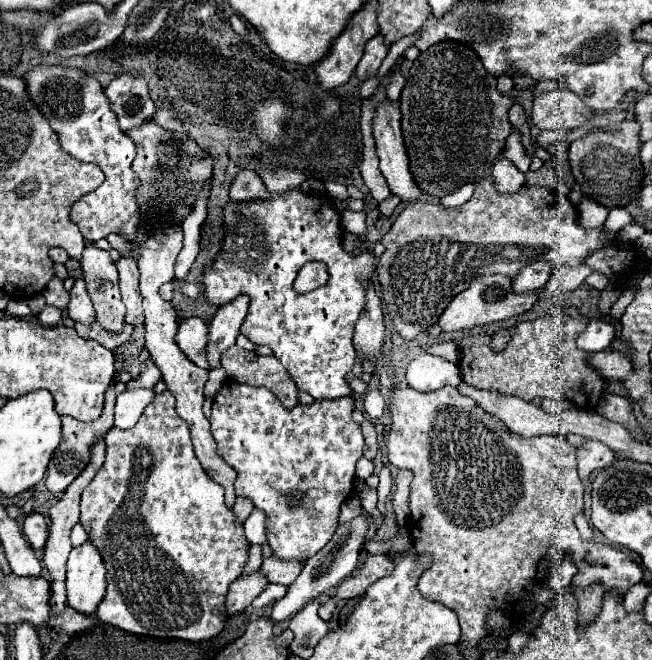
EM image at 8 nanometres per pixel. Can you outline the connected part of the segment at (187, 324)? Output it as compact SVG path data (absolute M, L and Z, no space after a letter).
M201 318L179 320L175 334L177 346L193 364L209 370L209 364L205 364L205 340L207 340L207 326L203 324Z

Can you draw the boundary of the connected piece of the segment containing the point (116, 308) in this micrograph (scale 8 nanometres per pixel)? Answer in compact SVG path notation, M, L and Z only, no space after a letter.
M87 242L87 248L85 248L83 258L81 258L81 266L83 266L83 278L87 280L89 296L91 296L93 306L95 306L95 322L101 328L105 328L107 332L119 334L125 326L125 304L121 300L121 294L119 294L119 276L117 276L115 262L109 258L109 254L105 250L99 250Z

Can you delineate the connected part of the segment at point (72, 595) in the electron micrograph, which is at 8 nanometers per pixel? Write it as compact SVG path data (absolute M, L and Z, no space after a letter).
M91 542L75 546L67 560L67 604L93 614L105 596L105 566Z

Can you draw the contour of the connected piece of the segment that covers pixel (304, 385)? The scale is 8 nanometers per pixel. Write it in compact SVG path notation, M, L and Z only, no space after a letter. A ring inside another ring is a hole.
M289 188L287 192L277 194L277 196L271 196L271 198L267 198L267 200L249 200L249 202L229 202L229 204L225 204L225 206L223 206L223 234L225 234L225 236L223 236L221 250L219 250L217 258L211 262L209 268L203 270L201 282L203 282L203 288L205 288L205 302L207 302L211 308L219 310L219 308L231 304L239 294L249 296L249 310L247 310L247 316L245 316L245 320L243 320L243 324L241 324L241 334L245 334L253 344L265 344L265 346L269 346L269 348L273 350L273 354L279 358L279 362L289 370L289 374L293 376L293 380L295 380L295 384L297 384L297 388L299 388L301 392L311 394L315 400L335 400L335 398L341 398L341 396L349 396L349 394L351 394L351 388L347 386L347 376L351 374L351 370L353 370L353 366L355 366L355 360L357 360L355 350L353 350L353 342L351 342L351 340L353 340L353 330L355 330L355 324L357 324L359 316L361 316L363 310L365 310L365 304L367 304L367 286L373 284L373 278L375 278L375 276L373 276L373 272L375 272L375 256L379 257L385 252L384 246L379 242L378 244L369 244L365 238L355 236L355 234L351 234L351 232L345 232L345 236L343 236L341 214L337 212L333 200L331 200L327 194L303 192L301 188ZM361 248L371 250L375 256L369 254L369 252L363 252L363 254L357 254L357 256L355 256L355 254L347 254L347 252L355 252L355 250L361 250ZM311 260L321 260L321 262L327 264L327 268L329 268L329 280L327 280L325 286L321 286L321 288L317 288L317 290L313 290L313 292L297 294L297 292L293 290L293 280L295 280L299 268L301 268L305 262L311 262Z

